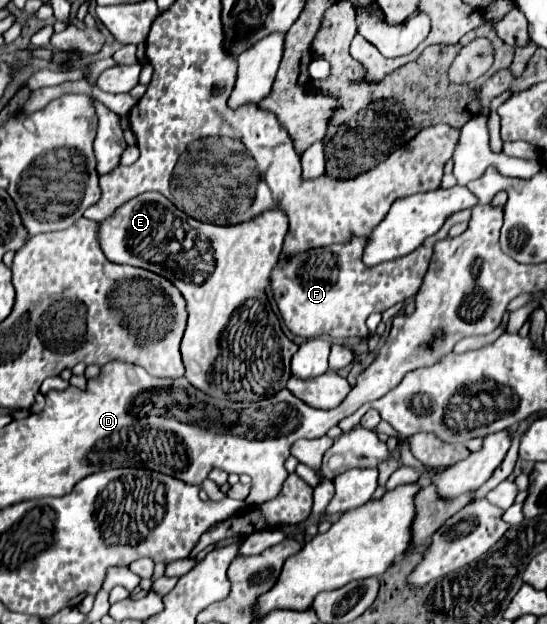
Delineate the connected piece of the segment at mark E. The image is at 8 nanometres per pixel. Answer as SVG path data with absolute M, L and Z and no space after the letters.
M145 192L127 204L119 206L109 218L99 222L99 244L103 254L119 264L131 264L169 278L187 300L187 330L181 342L181 356L185 378L193 388L207 392L213 398L227 398L233 402L261 400L285 388L291 376L291 356L297 344L291 342L275 316L265 288L271 284L271 272L281 254L283 238L287 234L287 216L279 210L267 210L251 222L235 226L215 226L199 222L177 206L173 206L159 192Z

